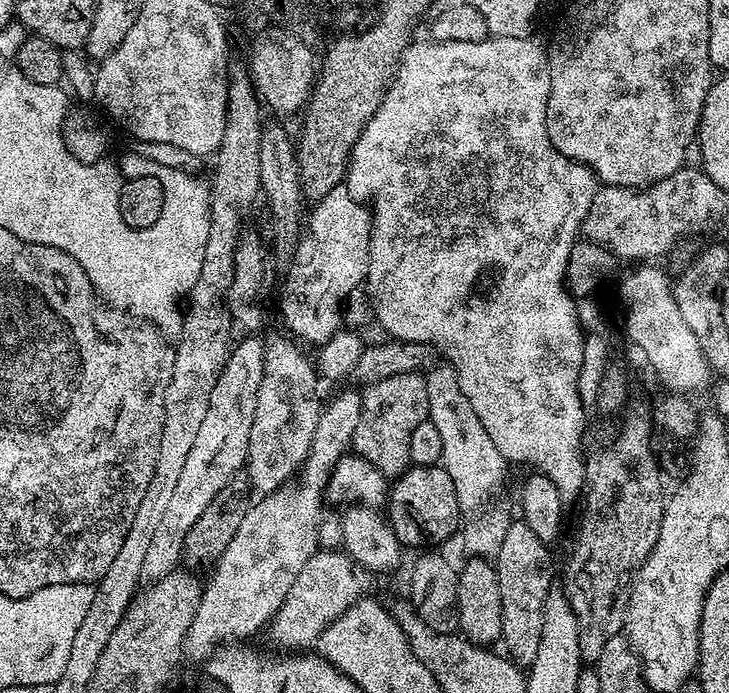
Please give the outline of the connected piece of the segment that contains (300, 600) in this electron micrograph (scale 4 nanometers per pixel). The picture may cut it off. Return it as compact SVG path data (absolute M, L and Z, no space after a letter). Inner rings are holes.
M317 550L308 559L306 566L302 566L298 578L294 578L294 586L290 586L290 594L286 594L282 606L270 621L273 642L278 647L284 648L280 650L311 649L308 647L311 644L313 647L328 626L337 623L343 617L340 616L343 612L351 613L361 603L365 595L363 592L372 584L371 578L373 577L369 570L352 560L347 552Z

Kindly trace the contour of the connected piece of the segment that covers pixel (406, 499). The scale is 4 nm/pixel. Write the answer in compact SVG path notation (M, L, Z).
M418 464L409 466L395 477L391 485L386 517L389 526L404 546L409 549L423 549L432 539L444 540L450 537L460 524L461 511L448 472L439 465Z

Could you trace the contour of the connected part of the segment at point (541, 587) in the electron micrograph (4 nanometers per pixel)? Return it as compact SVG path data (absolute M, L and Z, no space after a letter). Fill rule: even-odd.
M516 518L511 521L506 530L506 538L502 541L501 549L494 557L496 573L498 574L498 591L502 593L502 634L500 640L504 644L503 651L509 660L521 669L532 667L534 658L538 658L538 641L542 639L542 614L548 593L553 591L552 584L552 556L548 553L549 545L524 524L523 519Z

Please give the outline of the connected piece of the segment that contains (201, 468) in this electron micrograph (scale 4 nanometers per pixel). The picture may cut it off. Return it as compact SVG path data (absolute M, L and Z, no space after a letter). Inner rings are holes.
M248 334L244 338L237 348L235 345L229 351L228 360L218 374L218 382L214 382L214 390L210 390L210 407L206 410L206 418L194 438L194 447L186 457L174 494L162 519L158 521L154 535L150 538L146 558L142 561L142 577L145 581L160 580L179 565L176 563L181 563L190 526L202 518L202 510L216 503L223 493L220 491L231 482L232 475L247 465L255 398L263 376L264 340L256 334Z

